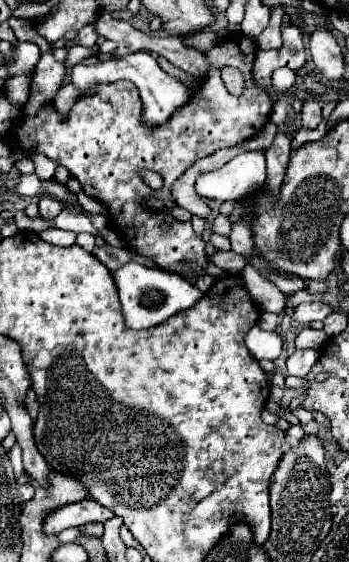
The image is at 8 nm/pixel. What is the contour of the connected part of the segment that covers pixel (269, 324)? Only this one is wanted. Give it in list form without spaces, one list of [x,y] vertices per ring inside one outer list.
[[[263,311],[258,324],[265,331],[275,331],[280,324],[280,317],[277,314]]]

